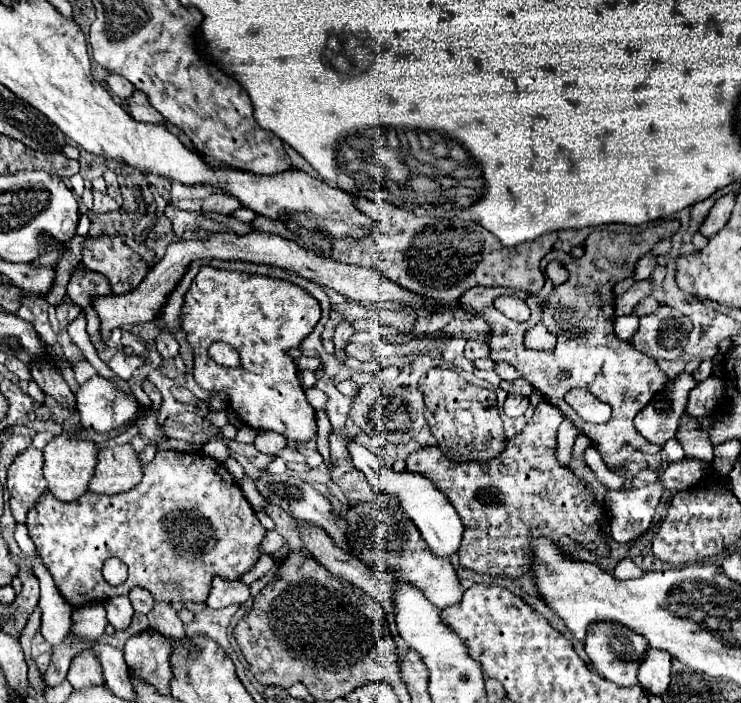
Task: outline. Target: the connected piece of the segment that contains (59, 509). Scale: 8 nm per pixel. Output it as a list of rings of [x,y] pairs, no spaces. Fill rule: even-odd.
[[[162,450],[162,452],[156,452],[156,458],[144,466],[144,478],[140,484],[136,484],[134,488],[122,492],[122,494],[114,494],[114,496],[102,496],[102,494],[94,494],[94,492],[86,492],[84,496],[80,496],[78,500],[66,504],[66,502],[60,502],[56,500],[50,492],[46,492],[36,508],[32,508],[28,512],[28,520],[26,520],[26,526],[28,526],[28,532],[30,532],[30,538],[32,542],[36,544],[36,548],[40,548],[40,556],[44,558],[44,564],[46,568],[50,570],[58,590],[62,592],[62,596],[72,604],[72,606],[86,606],[88,602],[96,602],[96,600],[104,600],[104,598],[112,598],[112,596],[120,596],[120,594],[128,594],[132,590],[132,586],[142,586],[146,588],[154,600],[158,602],[168,602],[168,604],[174,604],[174,602],[206,602],[206,596],[210,592],[210,586],[212,586],[212,580],[216,576],[224,578],[224,580],[238,580],[242,574],[246,574],[248,570],[254,568],[254,564],[258,562],[260,558],[260,544],[266,536],[266,528],[260,524],[254,508],[248,504],[248,500],[244,498],[240,486],[236,484],[236,480],[232,476],[228,476],[224,472],[226,468],[216,462],[214,458],[202,454],[186,454],[186,452],[176,452],[176,450]],[[112,556],[118,556],[126,566],[128,566],[128,580],[120,586],[110,586],[104,578],[102,578],[102,564],[104,560],[112,558]]]

